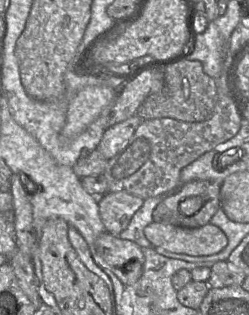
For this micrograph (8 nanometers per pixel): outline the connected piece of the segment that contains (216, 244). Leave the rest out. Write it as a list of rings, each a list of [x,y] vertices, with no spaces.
[[[153,221],[145,227],[144,234],[153,248],[190,256],[217,254],[228,243],[224,232],[211,223],[199,228],[185,228]]]

